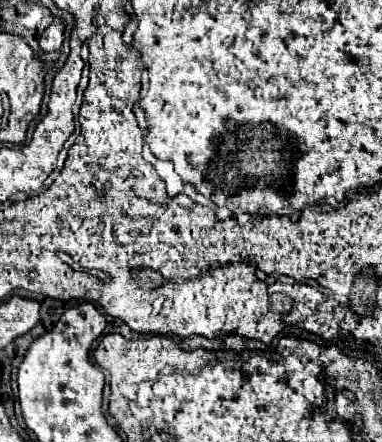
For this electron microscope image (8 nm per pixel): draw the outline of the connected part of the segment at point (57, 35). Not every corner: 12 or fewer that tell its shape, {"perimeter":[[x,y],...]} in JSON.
{"perimeter":[[54,22],[44,30],[40,48],[60,50],[64,42],[64,22]]}

